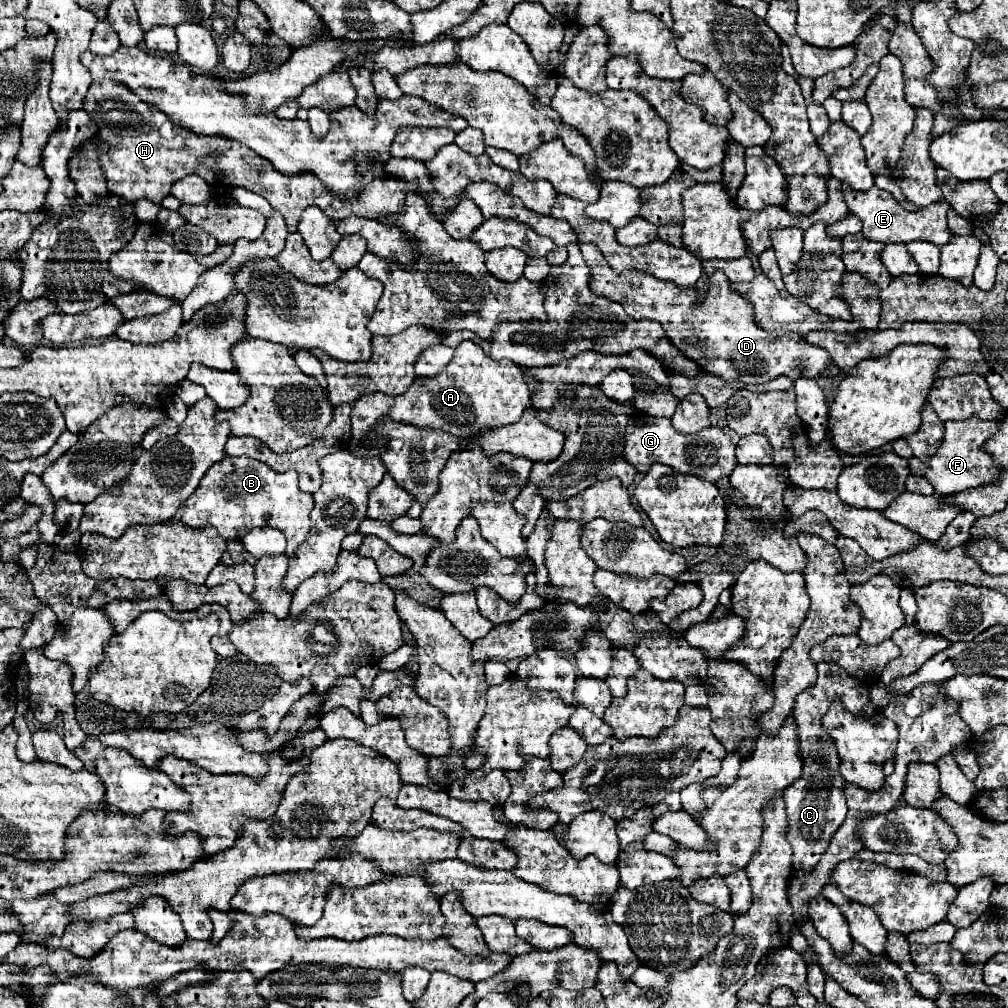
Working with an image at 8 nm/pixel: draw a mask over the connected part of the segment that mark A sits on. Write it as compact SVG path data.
M461 341L455 349L455 357L435 377L415 377L411 387L397 397L385 393L367 393L351 409L351 453L355 457L379 457L383 449L371 449L359 445L363 433L371 433L381 415L389 415L393 421L403 421L423 429L441 429L459 439L475 437L485 427L501 427L515 423L521 413L531 407L530 391L524 382L520 368L512 361L491 361L485 351L473 341Z

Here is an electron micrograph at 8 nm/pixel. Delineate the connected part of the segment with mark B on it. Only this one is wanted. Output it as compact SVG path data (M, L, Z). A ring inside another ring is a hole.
M223 457L201 479L199 489L187 497L179 507L179 513L169 523L183 523L191 529L205 529L213 525L225 541L239 541L255 527L275 527L287 537L287 555L295 553L295 547L307 539L309 513L313 509L313 497L303 493L297 485L297 473L275 473L267 465L249 457Z

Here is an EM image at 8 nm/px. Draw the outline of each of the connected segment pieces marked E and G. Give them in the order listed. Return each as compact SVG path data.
M843 183L843 199L853 215L857 215L863 223L863 235L869 241L881 241L881 243L909 243L915 239L929 241L937 247L943 247L951 239L951 231L947 227L947 203L933 203L925 209L919 209L915 213L905 211L889 193L877 189L875 185L869 191L855 191L847 183Z
M633 413L629 417L627 429L625 429L625 449L623 449L623 459L639 473L645 473L653 463L663 463L673 467L679 473L689 473L695 477L703 477L711 483L715 483L721 477L727 477L735 465L735 445L733 441L723 433L719 427L707 427L701 433L693 435L683 435L673 429L671 419L659 419L659 417L649 417L645 413Z

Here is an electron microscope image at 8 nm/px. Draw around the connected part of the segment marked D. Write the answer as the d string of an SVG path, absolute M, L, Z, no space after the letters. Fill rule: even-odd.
M581 243L581 253L583 253L583 259L591 271L591 291L593 293L599 293L599 295L605 295L607 299L611 301L617 301L623 305L625 313L635 319L635 321L641 321L641 319L649 319L649 321L659 321L665 329L665 333L671 337L669 341L689 359L693 361L705 361L705 369L703 371L709 371L717 377L723 377L725 381L733 381L737 377L743 377L743 375L753 375L753 385L761 385L761 383L769 383L771 379L775 377L789 377L789 379L799 379L799 377L809 377L809 379L819 379L823 375L823 371L833 365L831 361L831 355L815 345L807 345L807 341L803 341L799 335L791 333L791 335L781 335L777 337L775 333L769 333L769 331L763 331L755 325L753 321L753 309L751 305L737 293L731 293L729 289L729 279L725 273L717 271L713 277L711 277L711 289L705 297L703 303L697 303L695 305L695 289L679 289L675 287L673 283L669 281L659 281L643 271L627 271L627 273L615 273L613 269L609 269L607 261L601 257L599 249L591 243Z

